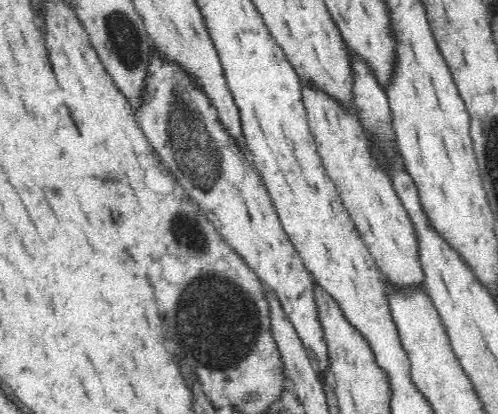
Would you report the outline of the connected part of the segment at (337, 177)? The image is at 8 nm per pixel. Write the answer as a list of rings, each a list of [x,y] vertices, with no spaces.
[[[301,85],[301,96],[323,167],[335,184],[356,230],[372,253],[381,276],[392,288],[416,287],[428,293],[419,259],[418,234],[390,177],[372,156],[361,122],[344,109],[340,101],[334,101],[322,89],[316,89],[316,85]]]

